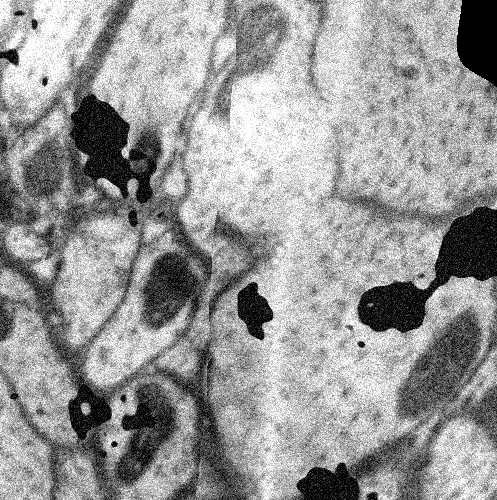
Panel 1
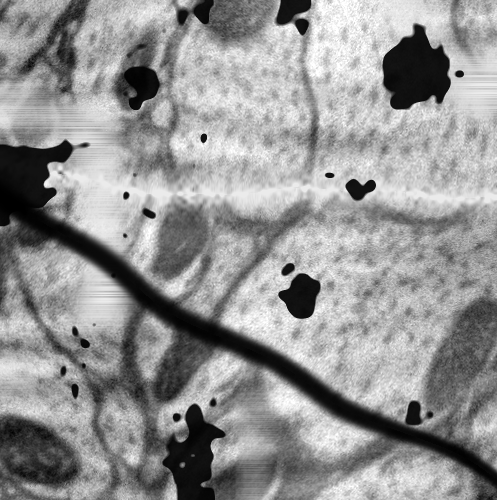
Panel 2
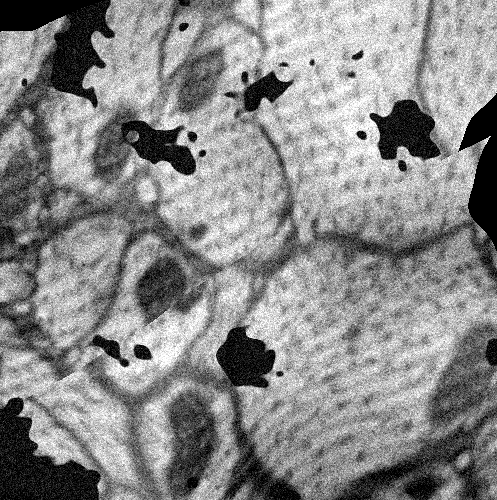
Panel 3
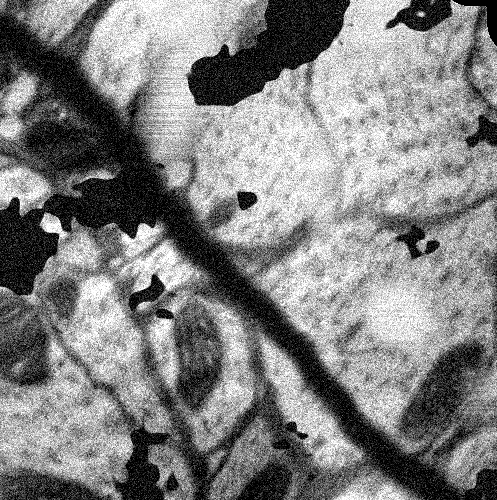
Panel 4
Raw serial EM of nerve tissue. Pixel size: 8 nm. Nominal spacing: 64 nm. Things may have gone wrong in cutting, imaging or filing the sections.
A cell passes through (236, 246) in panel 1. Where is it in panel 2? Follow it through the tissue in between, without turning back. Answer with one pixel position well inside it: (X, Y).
(236, 250)

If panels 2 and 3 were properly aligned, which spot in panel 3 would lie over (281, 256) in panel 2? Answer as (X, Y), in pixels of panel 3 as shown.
(272, 307)

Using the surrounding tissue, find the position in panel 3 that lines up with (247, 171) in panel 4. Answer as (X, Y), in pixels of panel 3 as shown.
(210, 186)

